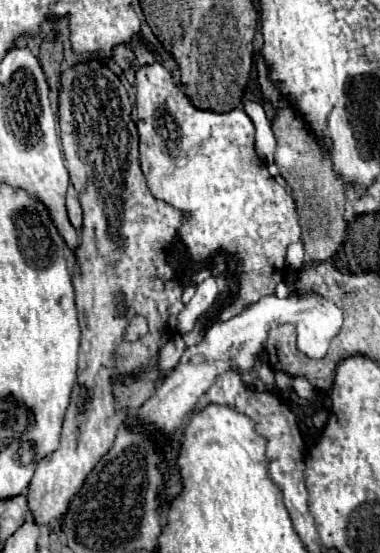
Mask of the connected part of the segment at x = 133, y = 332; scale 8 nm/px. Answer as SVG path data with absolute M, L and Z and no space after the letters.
M132 317L130 325L128 325L126 333L124 333L124 339L130 341L130 343L134 343L142 335L144 335L144 317Z

